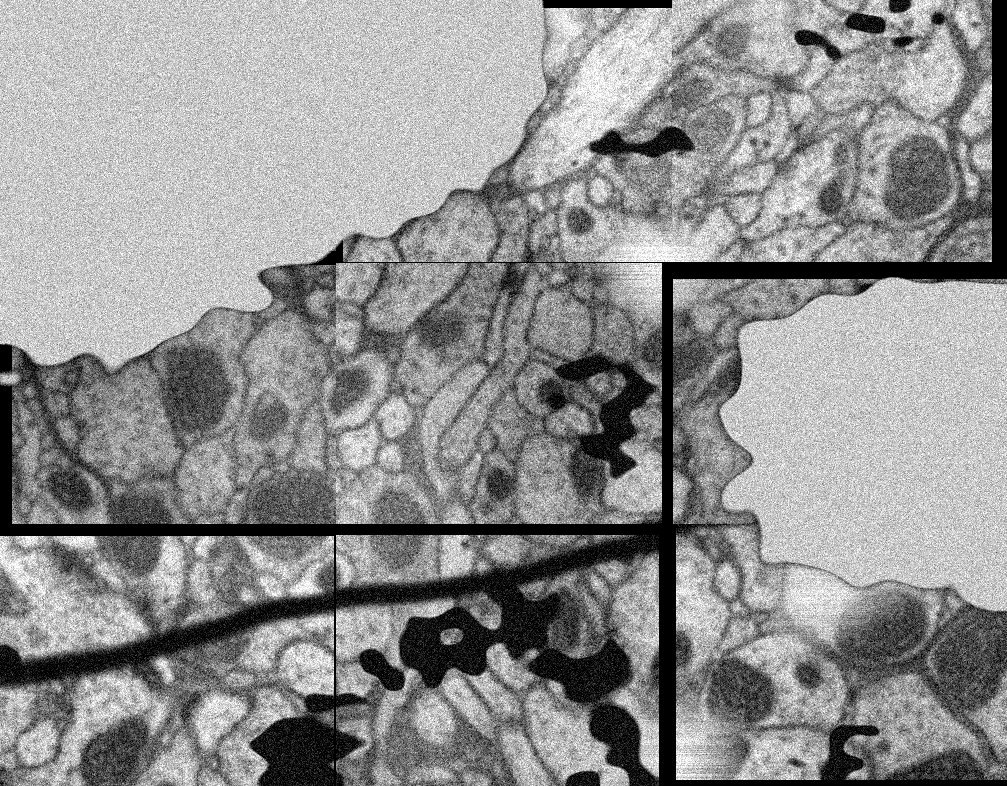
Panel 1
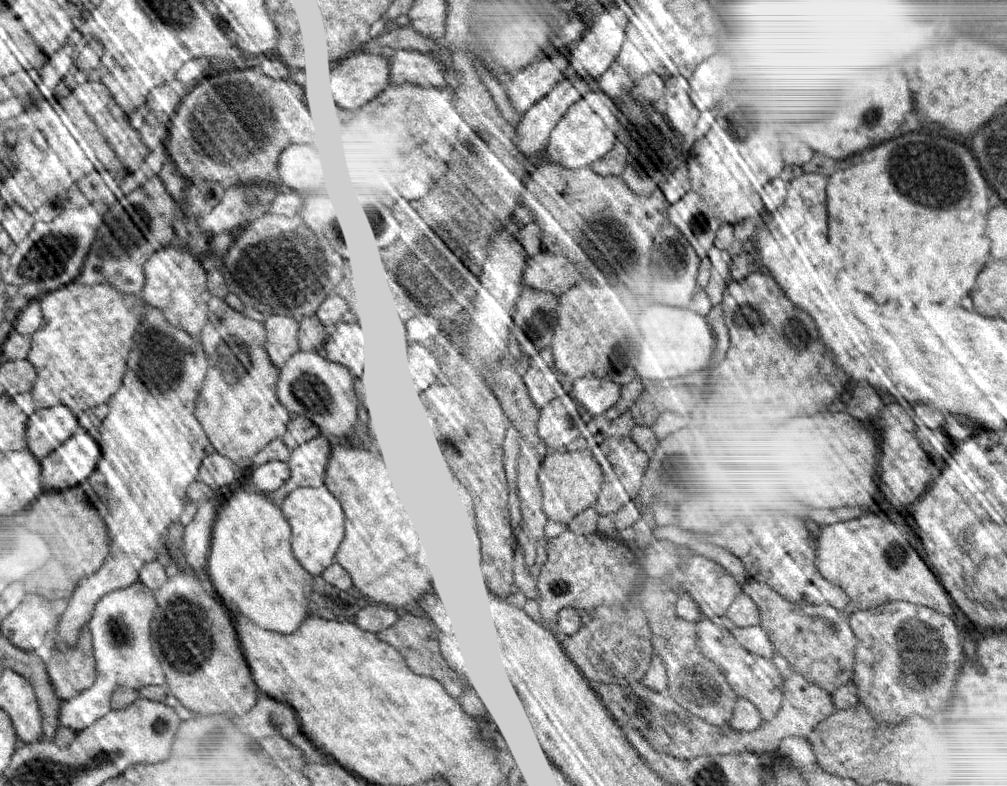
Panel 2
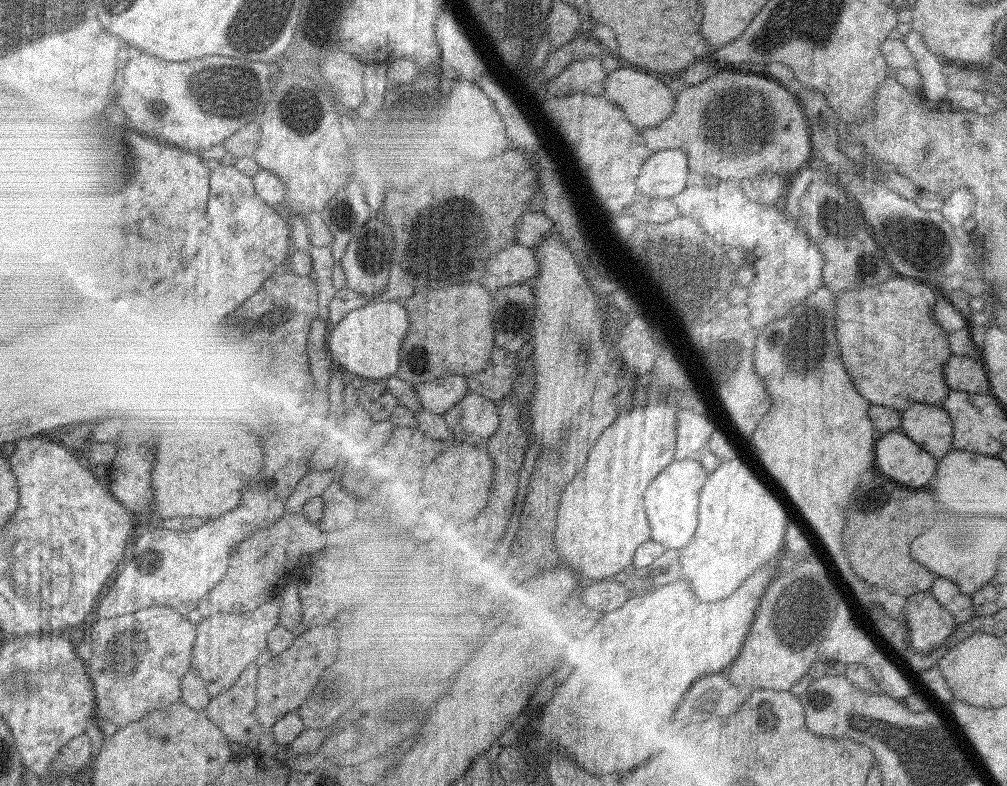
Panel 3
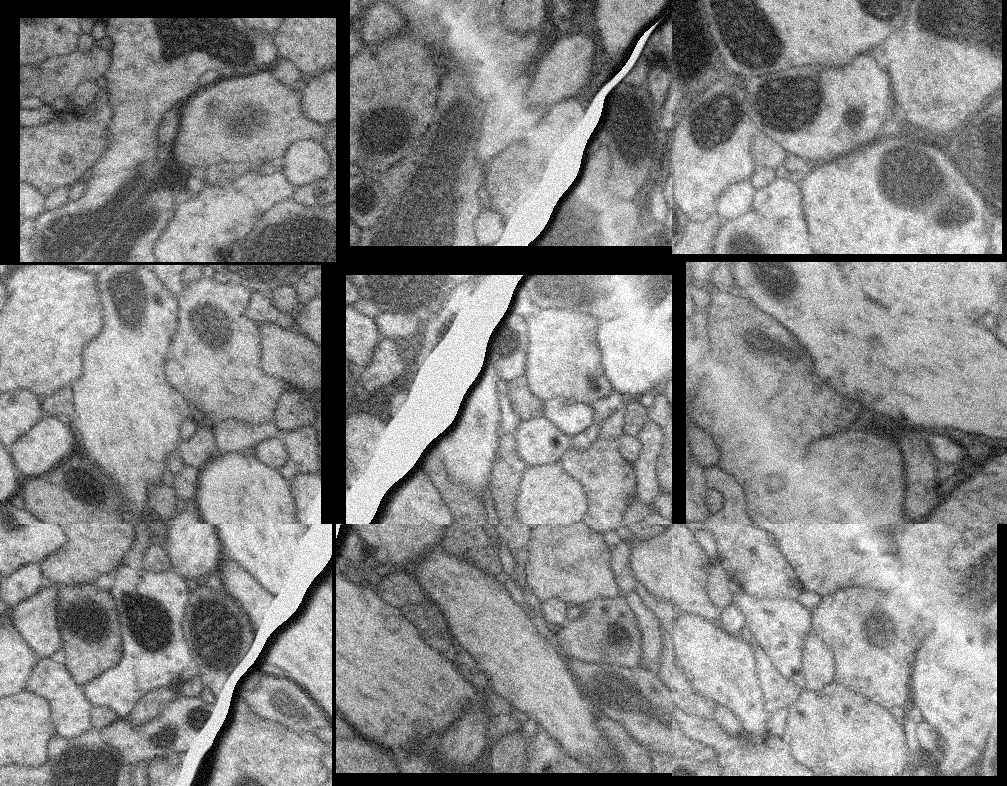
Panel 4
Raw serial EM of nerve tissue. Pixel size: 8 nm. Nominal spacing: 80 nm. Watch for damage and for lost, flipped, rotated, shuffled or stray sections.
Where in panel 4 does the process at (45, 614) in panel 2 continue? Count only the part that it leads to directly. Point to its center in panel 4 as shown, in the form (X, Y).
(36, 622)

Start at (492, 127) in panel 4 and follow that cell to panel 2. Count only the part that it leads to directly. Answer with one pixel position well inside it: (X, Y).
(547, 110)

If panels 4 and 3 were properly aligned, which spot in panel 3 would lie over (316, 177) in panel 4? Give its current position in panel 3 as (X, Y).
(654, 190)

